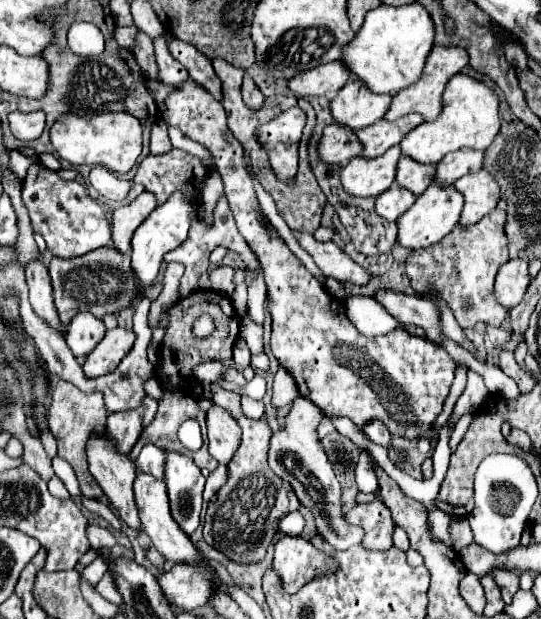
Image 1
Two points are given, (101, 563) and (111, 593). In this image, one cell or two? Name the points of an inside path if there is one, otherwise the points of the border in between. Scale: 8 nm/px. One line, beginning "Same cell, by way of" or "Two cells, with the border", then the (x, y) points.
Two cells, with the border (95, 585), (98, 584), (98, 582), (100, 582), (100, 580), (104, 577), (104, 574), (106, 574), (106, 572), (109, 571)

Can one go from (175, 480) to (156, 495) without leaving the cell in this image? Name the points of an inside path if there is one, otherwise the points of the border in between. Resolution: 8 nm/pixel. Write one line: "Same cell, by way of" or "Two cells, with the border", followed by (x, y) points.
Two cells, with the border (163, 479), (167, 486), (167, 493), (172, 518), (178, 523), (178, 526), (180, 526), (180, 528), (190, 537)

